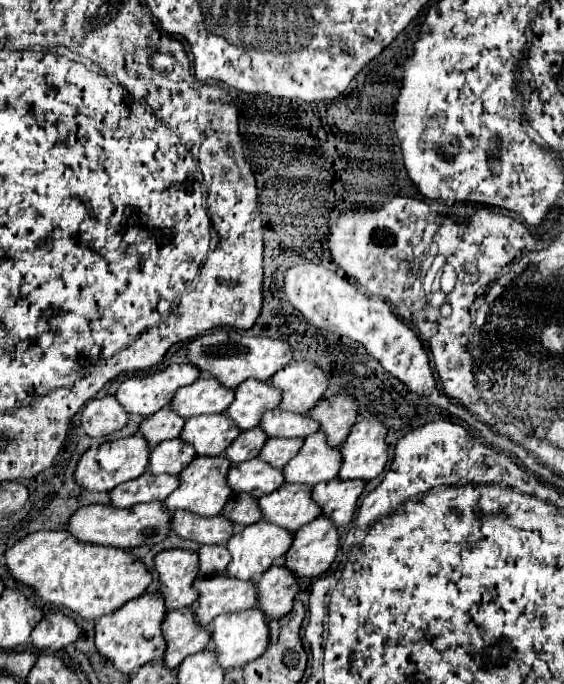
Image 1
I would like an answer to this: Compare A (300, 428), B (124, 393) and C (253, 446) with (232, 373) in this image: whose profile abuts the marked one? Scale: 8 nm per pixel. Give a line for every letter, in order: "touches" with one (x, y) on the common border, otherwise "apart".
A: apart
B: touches (195, 367)
C: apart

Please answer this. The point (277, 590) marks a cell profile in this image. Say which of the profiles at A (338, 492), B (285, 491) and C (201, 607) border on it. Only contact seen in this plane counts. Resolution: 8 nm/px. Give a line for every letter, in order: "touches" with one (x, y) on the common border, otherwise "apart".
A: apart
B: apart
C: touches (255, 592)

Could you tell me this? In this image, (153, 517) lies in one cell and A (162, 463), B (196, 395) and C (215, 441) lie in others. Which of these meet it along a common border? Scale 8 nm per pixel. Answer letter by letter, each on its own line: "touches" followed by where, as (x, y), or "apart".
A: apart
B: apart
C: apart

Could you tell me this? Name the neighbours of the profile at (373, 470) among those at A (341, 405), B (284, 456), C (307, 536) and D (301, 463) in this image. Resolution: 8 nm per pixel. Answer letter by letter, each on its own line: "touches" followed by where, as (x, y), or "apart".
A: touches (349, 432)
B: apart
C: apart
D: touches (340, 462)

